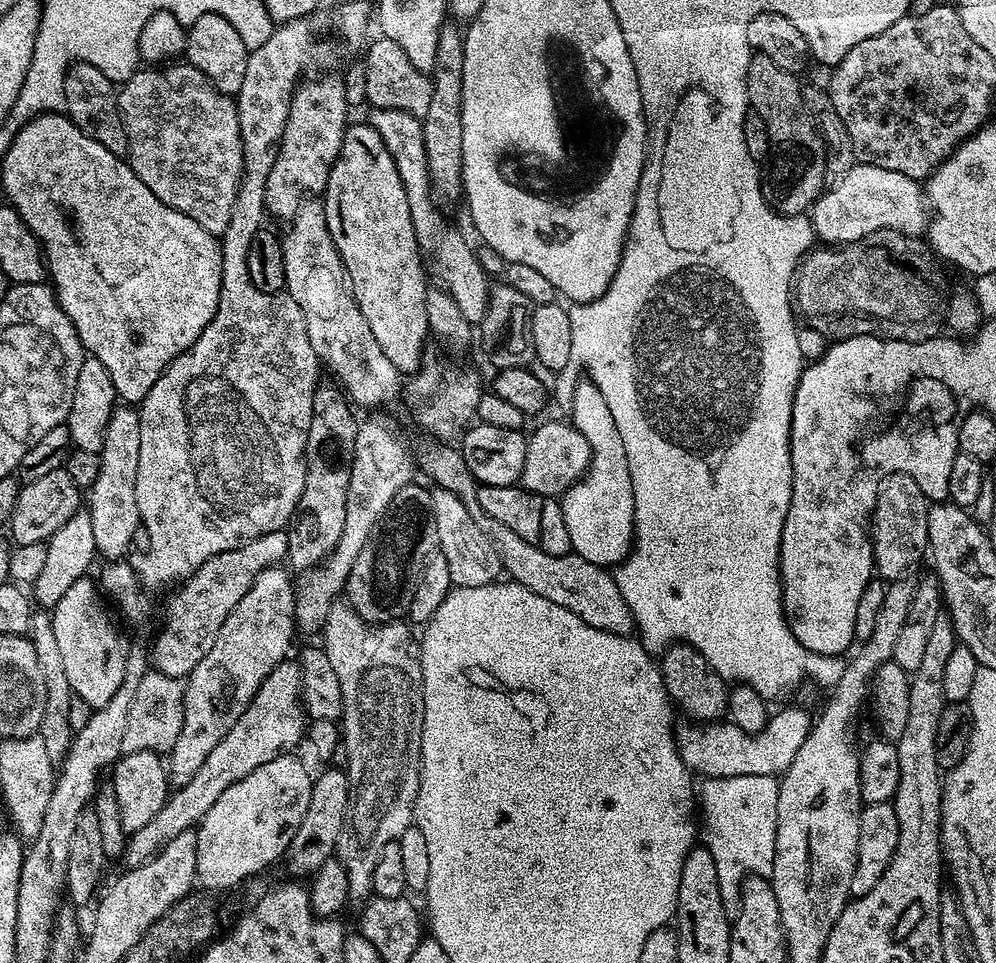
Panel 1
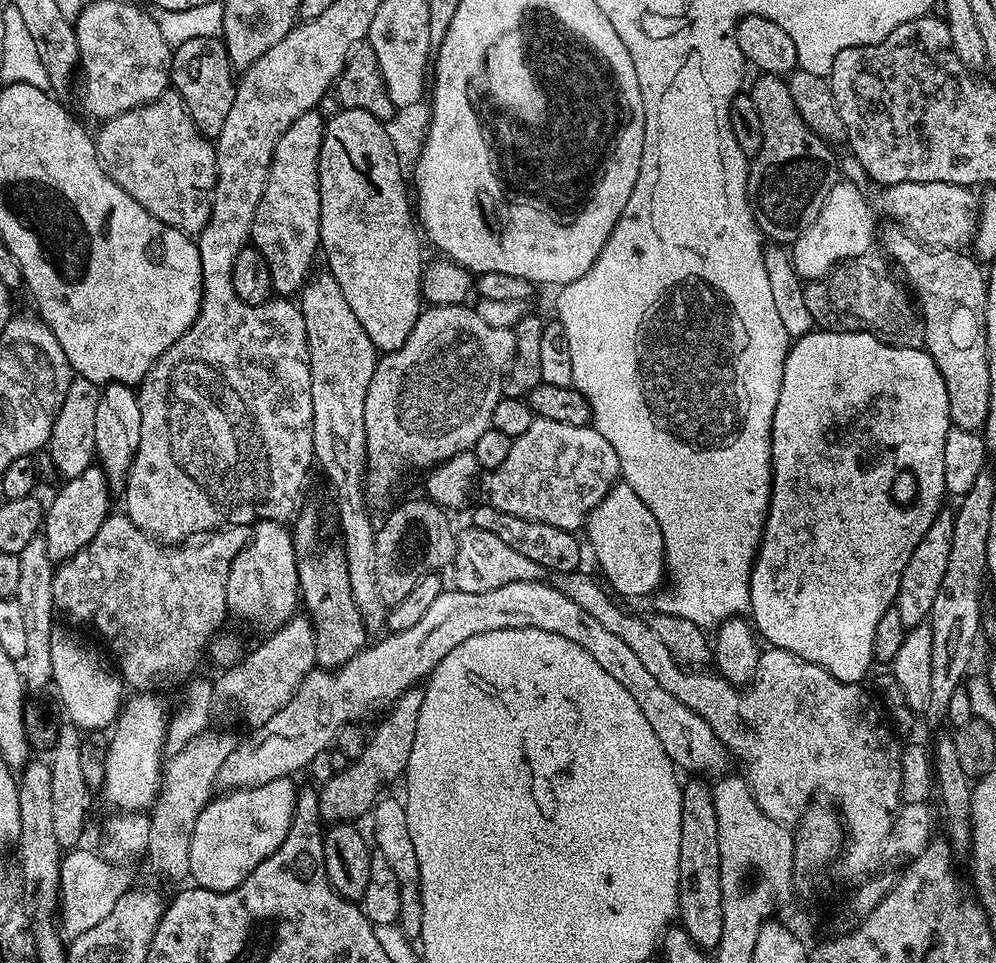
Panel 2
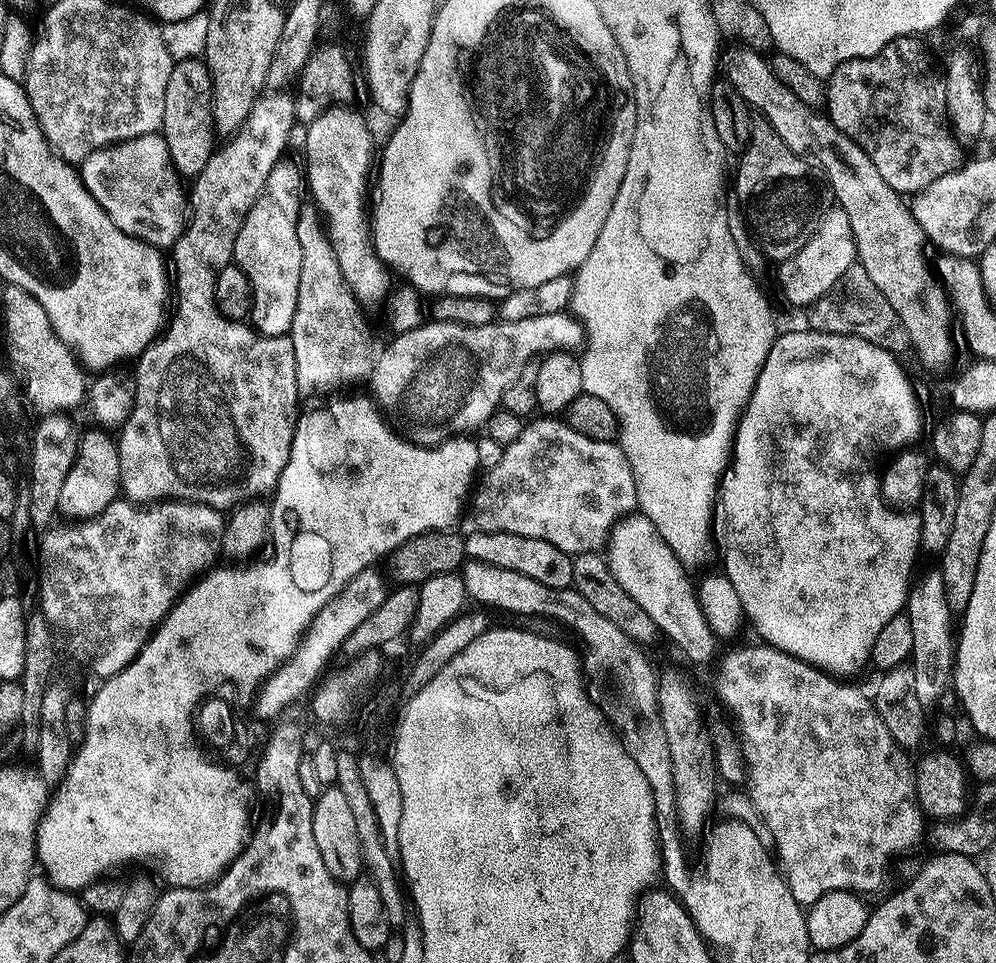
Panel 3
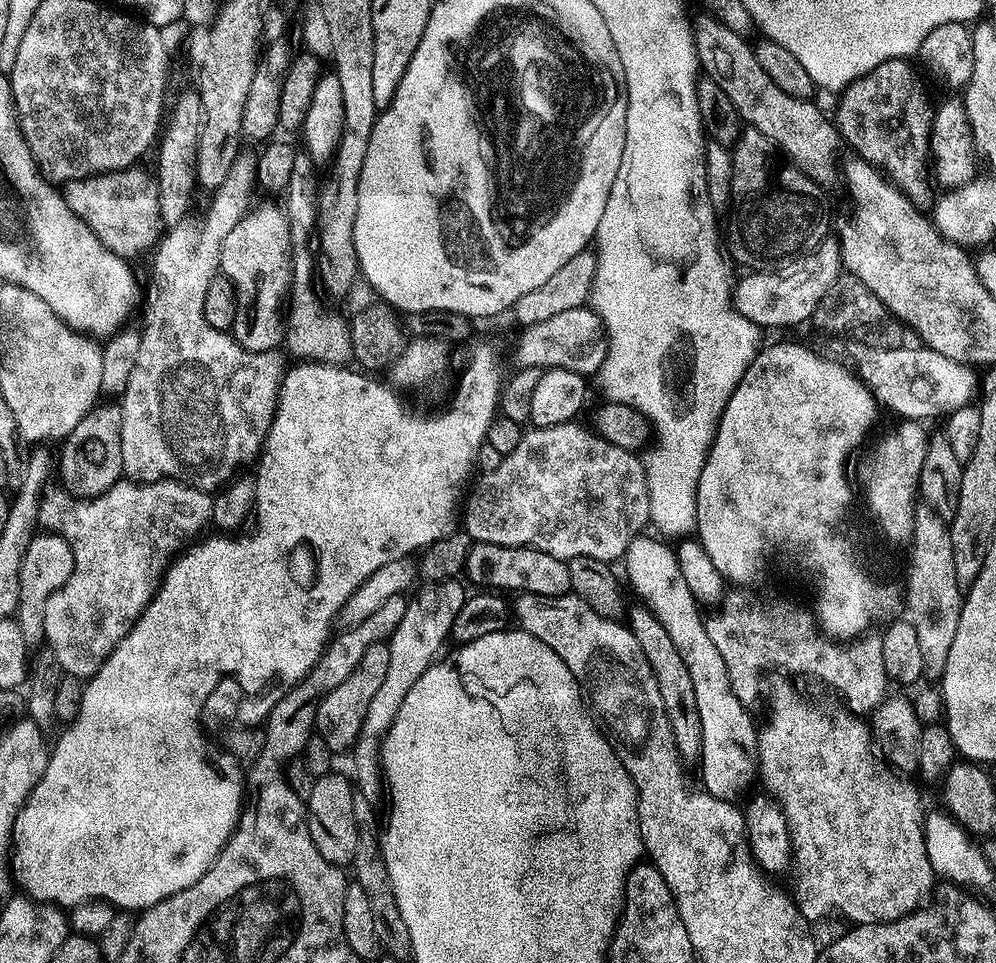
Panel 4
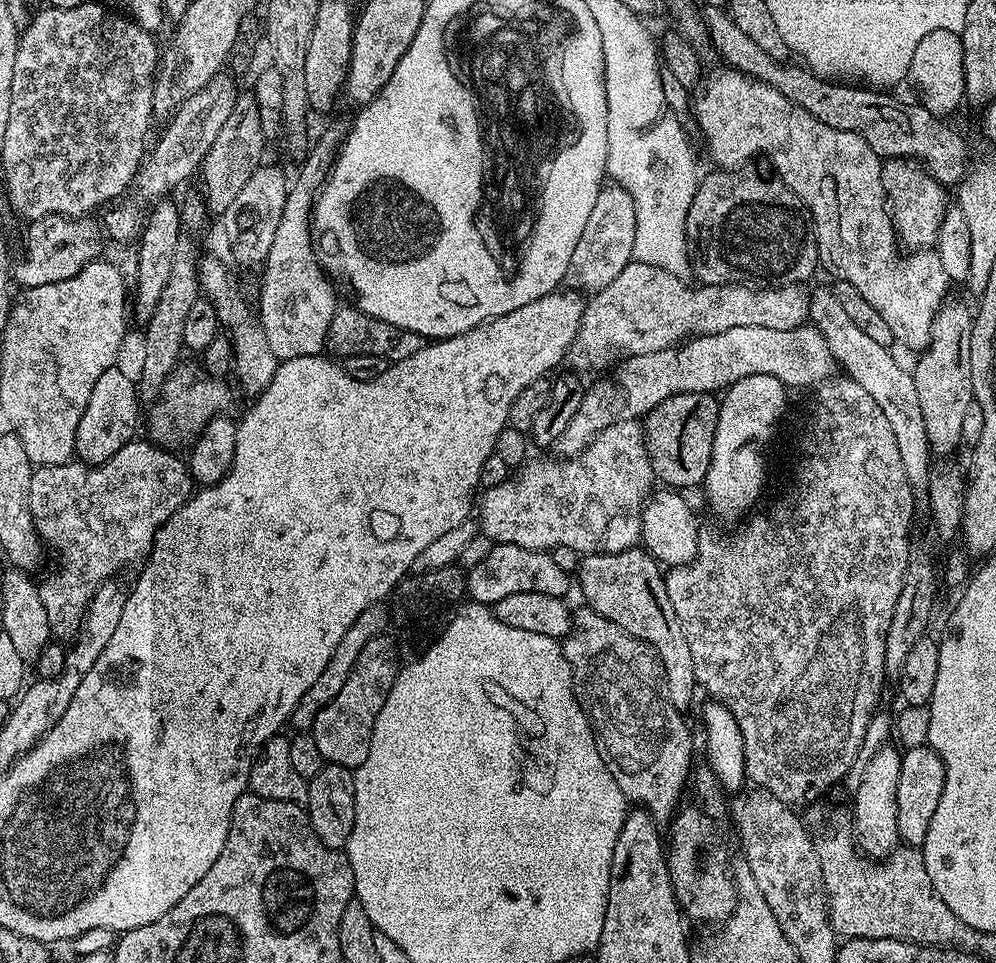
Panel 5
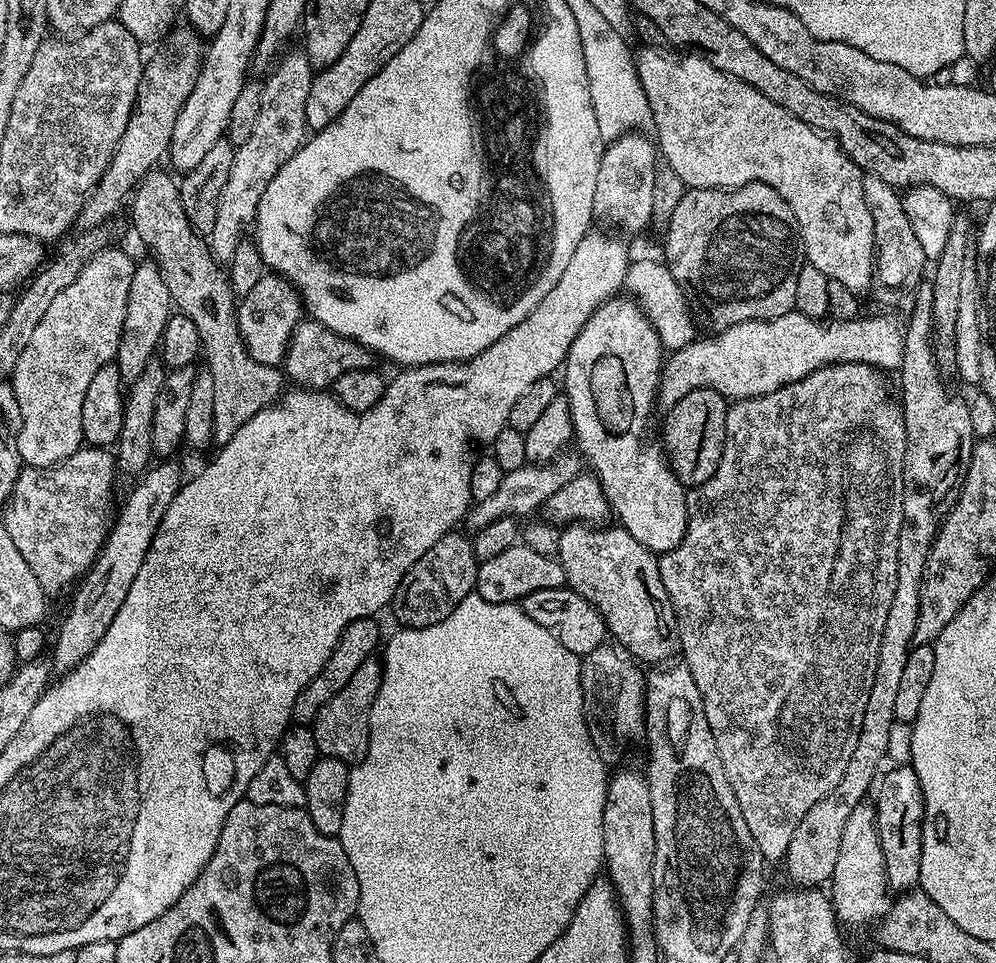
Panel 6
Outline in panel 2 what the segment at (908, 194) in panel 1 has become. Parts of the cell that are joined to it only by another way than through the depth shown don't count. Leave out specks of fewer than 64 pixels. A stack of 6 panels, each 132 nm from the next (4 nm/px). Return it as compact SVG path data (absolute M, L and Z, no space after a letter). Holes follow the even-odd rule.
M844 180L829 187L819 201L820 213L812 220L812 225L801 231L800 237L790 248L792 264L797 274L808 282L815 282L828 275L838 264L863 256L873 247L872 235L876 232L876 220L872 217L872 208L860 188ZM902 182L901 184L889 184L883 189L884 192L884 204L888 207L888 212L897 220L901 229L907 230L911 235L915 236L917 240L929 245L929 246L943 246L945 248L956 248L957 246L964 246L964 244L973 239L974 233L978 227L978 216L974 211L974 204L972 208L972 196L968 193L967 187L959 184L947 184L946 182Z

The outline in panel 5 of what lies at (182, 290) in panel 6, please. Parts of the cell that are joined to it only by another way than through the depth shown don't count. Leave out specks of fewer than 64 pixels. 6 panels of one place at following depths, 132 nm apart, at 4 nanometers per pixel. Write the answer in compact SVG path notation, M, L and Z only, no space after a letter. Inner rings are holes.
M201 255L198 271L203 299L212 303L221 329L225 333L229 332L227 335L231 345L230 368L234 376L236 372L236 380L240 383L241 390L252 392L251 394L263 392L266 386L270 386L270 378L274 378L278 361L262 334L260 321L254 315L253 307L244 301L244 292L240 289L235 274L228 272L227 266L218 257Z

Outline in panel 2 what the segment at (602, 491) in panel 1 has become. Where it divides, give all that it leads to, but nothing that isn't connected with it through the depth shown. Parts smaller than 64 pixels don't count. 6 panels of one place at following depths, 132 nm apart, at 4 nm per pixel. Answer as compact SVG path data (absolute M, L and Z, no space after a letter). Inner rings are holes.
M617 482L612 485L612 490L588 513L587 528L588 544L604 571L603 579L612 580L613 589L620 588L624 596L642 596L651 588L659 586L660 570L662 574L660 528L653 523L650 510L636 499L627 483Z

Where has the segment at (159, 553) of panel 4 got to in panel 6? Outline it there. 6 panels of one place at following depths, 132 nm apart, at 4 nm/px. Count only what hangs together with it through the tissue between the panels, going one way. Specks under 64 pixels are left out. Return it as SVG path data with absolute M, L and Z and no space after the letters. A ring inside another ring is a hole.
M81 446L70 458L50 468L23 469L2 519L45 593L75 585L95 564L114 524L112 487L116 476L115 455L108 448L91 446Z

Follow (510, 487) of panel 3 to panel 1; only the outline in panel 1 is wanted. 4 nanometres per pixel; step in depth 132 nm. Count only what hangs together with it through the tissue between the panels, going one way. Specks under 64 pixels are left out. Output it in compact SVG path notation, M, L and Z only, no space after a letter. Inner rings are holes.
M571 423L544 424L533 436L527 437L526 466L522 466L519 483L528 492L545 498L560 498L571 489L573 484L580 483L588 471L592 457L590 442L573 428Z

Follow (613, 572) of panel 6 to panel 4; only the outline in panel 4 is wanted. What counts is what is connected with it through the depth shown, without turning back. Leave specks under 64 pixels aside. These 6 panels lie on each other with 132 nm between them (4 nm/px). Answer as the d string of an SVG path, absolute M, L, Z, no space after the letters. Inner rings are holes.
M647 606L629 607L626 612L626 623L631 628L634 638L638 638L638 646L642 646L642 654L650 662L658 684L662 690L662 702L666 706L666 716L674 730L674 738L681 753L699 753L702 742L702 718L696 695L694 695L694 678L690 670L686 670L686 662L682 654L678 654L678 646L666 634L666 626L655 616Z

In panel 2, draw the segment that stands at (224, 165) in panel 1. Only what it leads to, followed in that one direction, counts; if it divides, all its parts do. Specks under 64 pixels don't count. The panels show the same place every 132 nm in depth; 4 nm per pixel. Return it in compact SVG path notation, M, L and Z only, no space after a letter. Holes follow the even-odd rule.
M172 90L165 91L157 100L152 100L149 104L143 104L141 108L132 108L129 112L107 117L101 124L104 125L101 126L100 133L95 133L94 136L96 152L100 156L100 162L103 164L105 172L113 182L118 186L122 186L122 190L126 190L126 194L130 194L130 198L134 198L139 202L151 216L162 221L166 228L177 228L189 234L199 234L206 226L212 209L212 191L216 185L216 146L209 137L200 131L196 121L188 113L188 107L180 99L179 95Z

